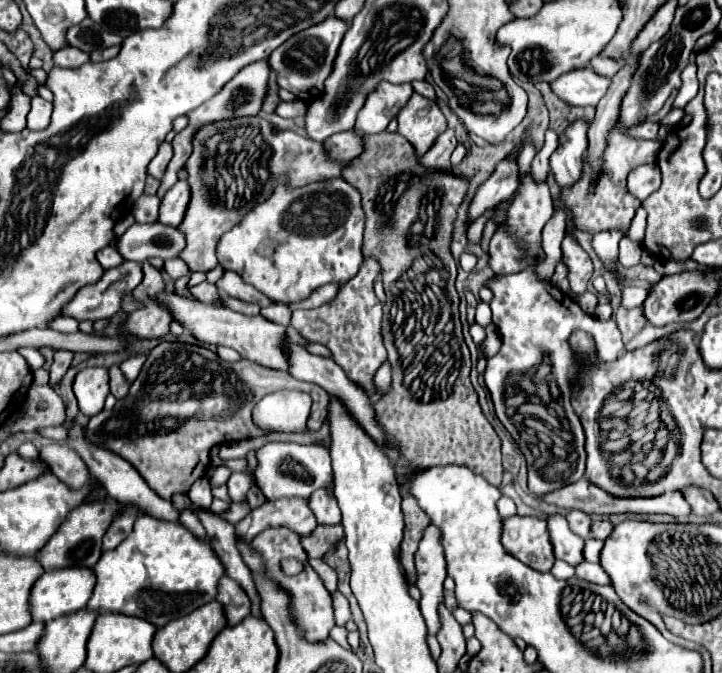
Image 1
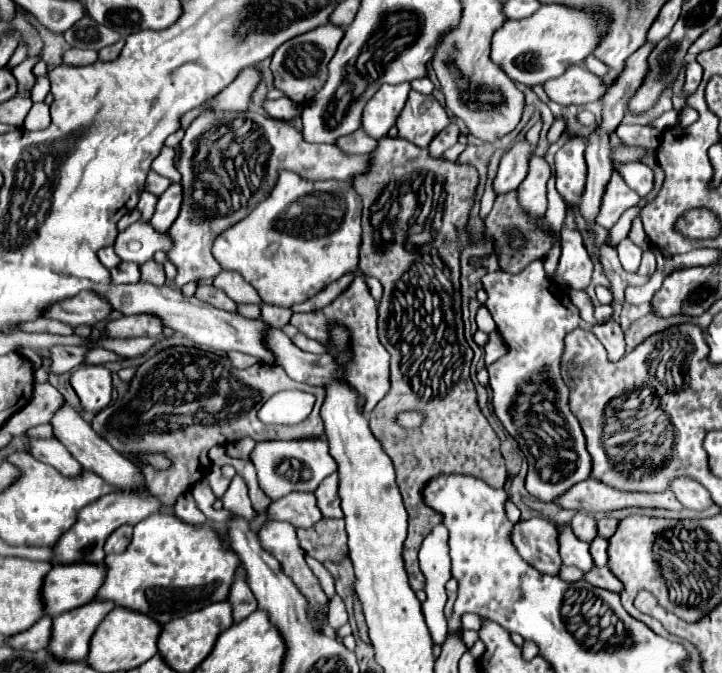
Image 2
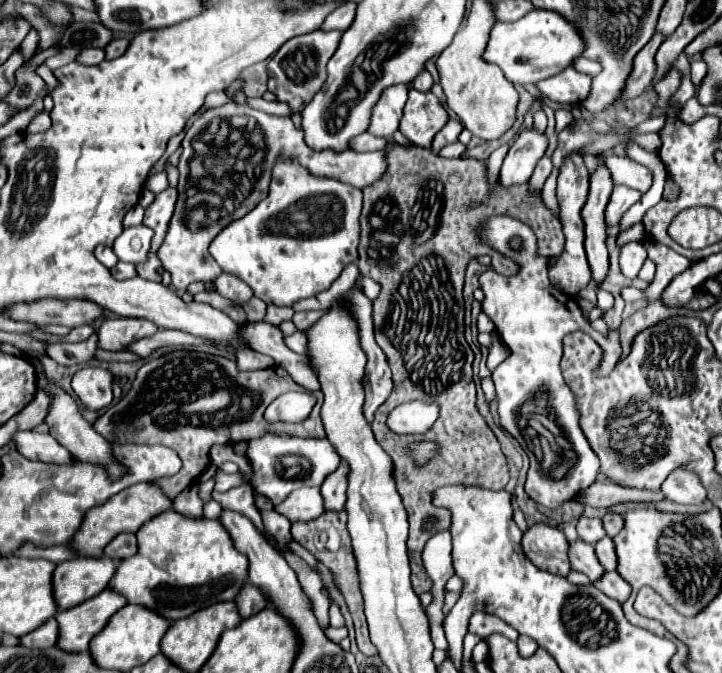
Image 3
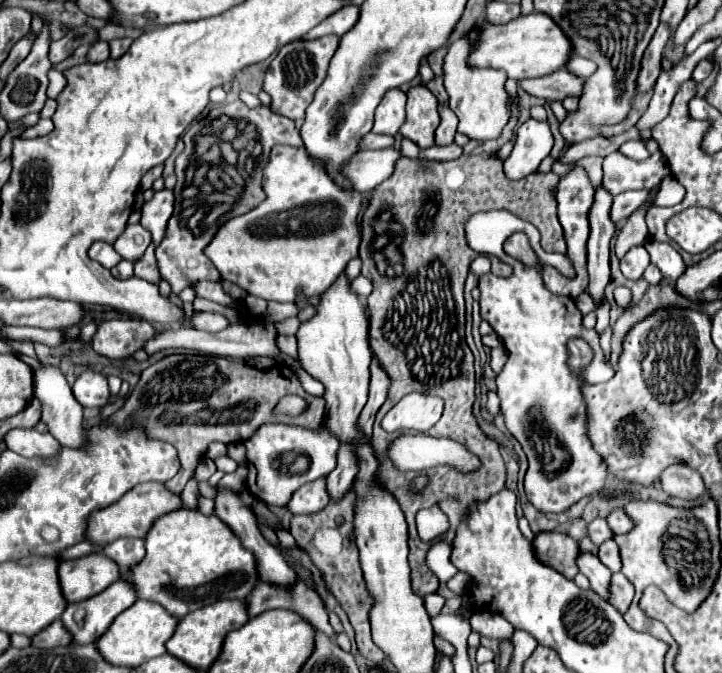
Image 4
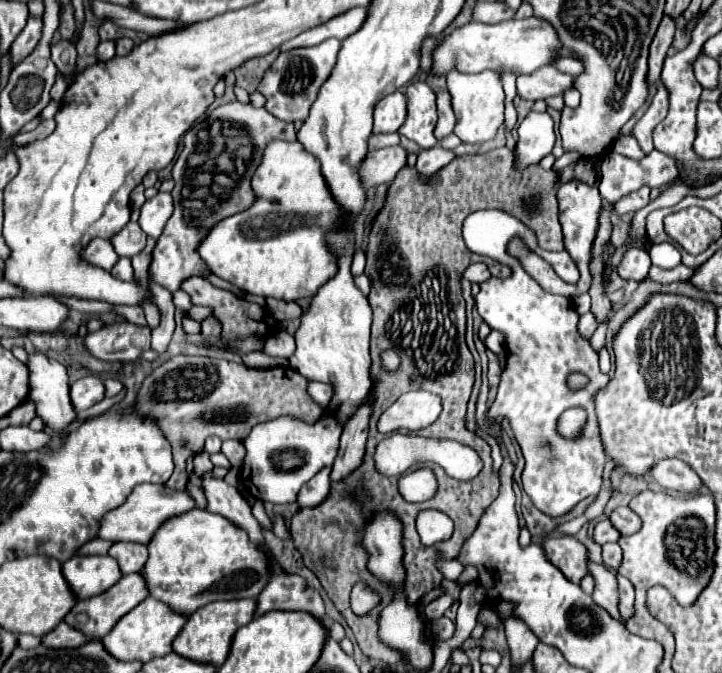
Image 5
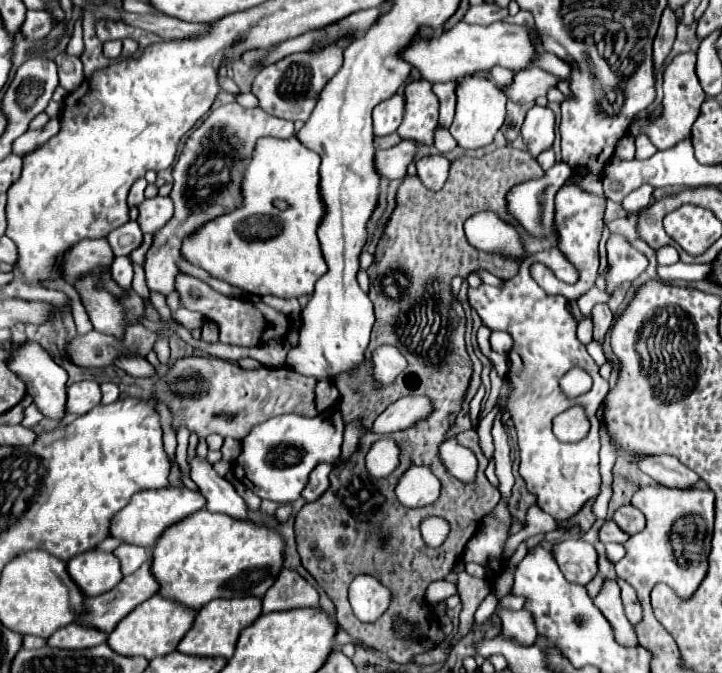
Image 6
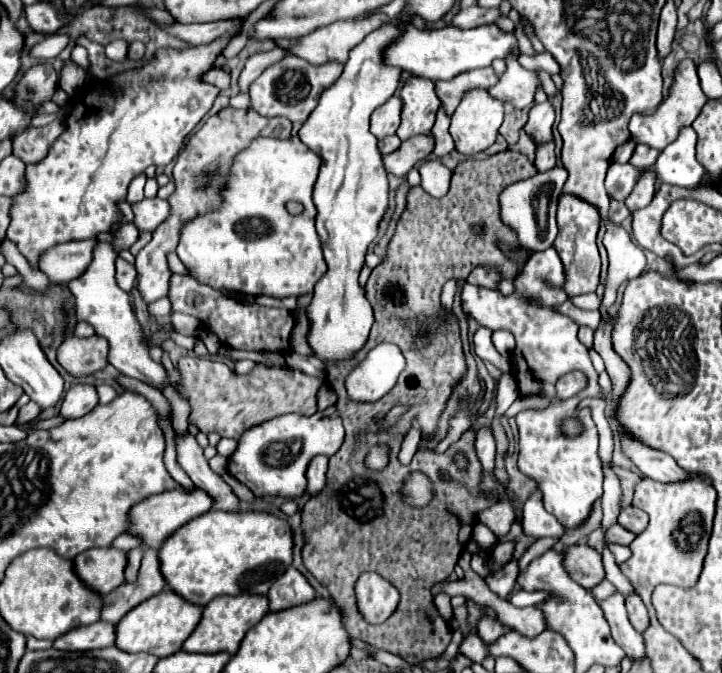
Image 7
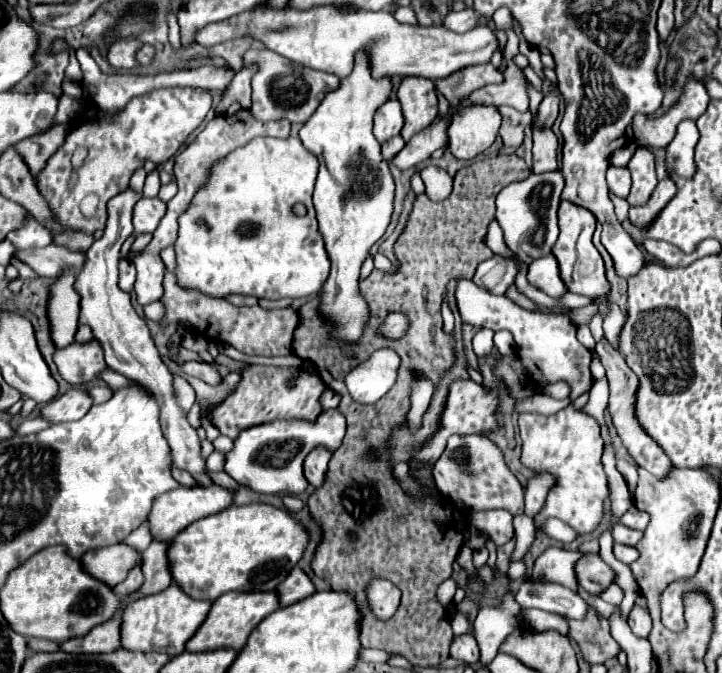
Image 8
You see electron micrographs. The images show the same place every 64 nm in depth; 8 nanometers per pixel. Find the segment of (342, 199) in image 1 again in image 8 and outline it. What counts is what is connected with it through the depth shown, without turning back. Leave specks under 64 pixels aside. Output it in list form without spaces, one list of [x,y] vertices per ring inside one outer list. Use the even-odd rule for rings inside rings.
[[[256,138],[214,162],[208,180],[198,188],[192,204],[180,216],[174,272],[178,286],[212,298],[228,298],[230,294],[248,294],[268,300],[316,296],[330,274],[330,258],[312,208],[316,176],[318,160],[298,138]],[[294,204],[304,204],[308,210],[306,216],[296,216],[292,210]],[[200,218],[206,220],[204,226],[196,224]]]

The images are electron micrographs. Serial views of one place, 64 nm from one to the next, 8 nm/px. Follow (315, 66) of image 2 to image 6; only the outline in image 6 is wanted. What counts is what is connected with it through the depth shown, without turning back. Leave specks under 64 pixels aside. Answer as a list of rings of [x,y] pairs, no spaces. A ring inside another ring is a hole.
[[[328,48],[328,52],[320,52],[320,56],[308,56],[306,52],[298,52],[264,68],[252,82],[252,94],[258,98],[258,108],[268,112],[270,116],[286,118],[292,122],[306,122],[318,102],[320,90],[340,70],[340,66],[342,48]]]

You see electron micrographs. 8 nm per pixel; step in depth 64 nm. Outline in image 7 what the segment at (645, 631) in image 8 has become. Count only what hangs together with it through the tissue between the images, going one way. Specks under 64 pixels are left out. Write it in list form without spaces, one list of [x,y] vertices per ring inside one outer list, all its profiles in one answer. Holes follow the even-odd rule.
[[[638,594],[630,596],[626,600],[626,608],[628,608],[628,620],[630,620],[630,624],[638,632],[644,632],[648,628],[648,624],[650,624],[650,618],[648,618],[648,610],[646,610],[644,602],[640,600],[640,596]]]

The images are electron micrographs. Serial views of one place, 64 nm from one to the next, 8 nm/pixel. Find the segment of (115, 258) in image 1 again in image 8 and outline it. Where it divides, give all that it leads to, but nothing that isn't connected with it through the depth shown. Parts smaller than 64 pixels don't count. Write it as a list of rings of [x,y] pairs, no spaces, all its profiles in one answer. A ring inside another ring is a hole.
[[[50,244],[50,246],[40,248],[40,250],[22,250],[22,252],[16,252],[14,258],[24,262],[38,276],[46,276],[46,278],[60,276],[60,272],[68,266],[74,266],[80,270],[84,260],[86,260],[84,254],[70,252],[68,248],[56,246],[56,244]]]

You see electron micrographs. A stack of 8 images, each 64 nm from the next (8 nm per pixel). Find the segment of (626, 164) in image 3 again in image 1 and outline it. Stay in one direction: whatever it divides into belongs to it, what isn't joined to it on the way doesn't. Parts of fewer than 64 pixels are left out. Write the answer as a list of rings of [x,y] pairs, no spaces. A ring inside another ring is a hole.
[[[642,164],[628,172],[628,190],[638,200],[646,200],[656,188],[660,188],[660,168],[656,164]]]

